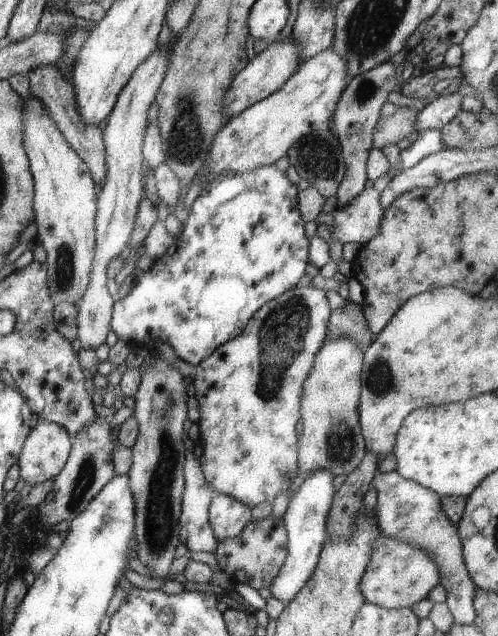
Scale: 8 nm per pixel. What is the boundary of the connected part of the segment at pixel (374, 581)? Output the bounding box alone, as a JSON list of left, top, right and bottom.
[361,536,441,610]

